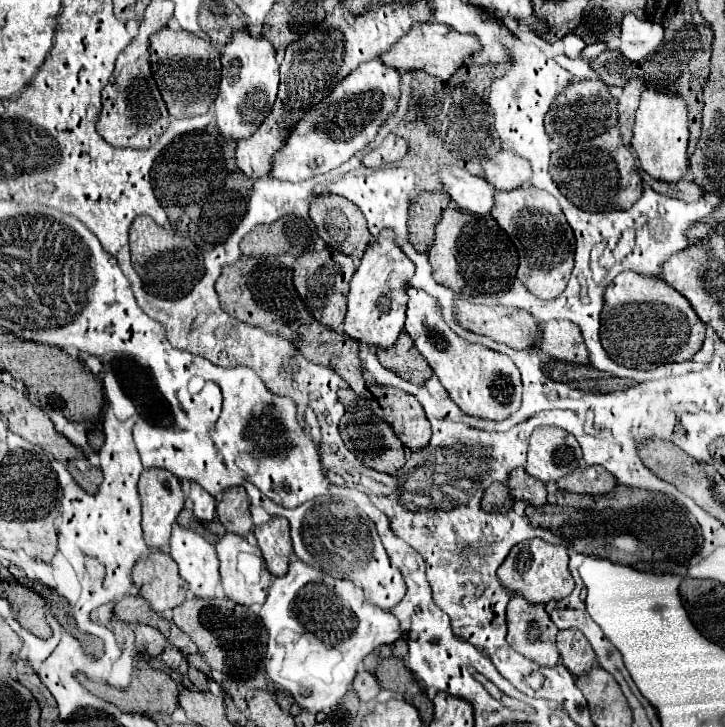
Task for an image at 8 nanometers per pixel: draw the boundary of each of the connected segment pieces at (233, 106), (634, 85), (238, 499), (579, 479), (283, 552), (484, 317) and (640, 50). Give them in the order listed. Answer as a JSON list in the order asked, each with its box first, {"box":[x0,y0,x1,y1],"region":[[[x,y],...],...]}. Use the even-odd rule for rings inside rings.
[{"box":[214,31,278,139],"region":[[[248,31],[234,33],[232,41],[222,49],[222,83],[214,101],[218,129],[224,137],[246,139],[270,113],[278,91],[278,63],[272,45],[260,37],[252,37]]]},{"box":[618,79,644,139],"region":[[[632,79],[626,83],[622,97],[618,99],[618,113],[620,113],[620,133],[622,139],[632,137],[632,127],[634,127],[634,111],[638,109],[638,101],[642,95],[644,83],[640,79]]]},{"box":[216,487,254,537],"region":[[[230,487],[226,489],[226,493],[222,493],[222,499],[216,505],[216,515],[228,533],[236,533],[242,537],[250,533],[254,525],[248,505],[250,503],[244,487]]]},{"box":[558,465,616,495],"region":[[[600,465],[576,469],[574,473],[558,479],[558,487],[572,493],[588,493],[588,495],[602,495],[610,493],[616,487],[616,479],[606,473]]]},{"box":[254,517,292,575],"region":[[[274,517],[268,523],[254,529],[258,547],[272,575],[284,575],[288,569],[288,557],[292,553],[292,539],[288,531],[288,521],[284,517]]]},{"box":[456,301,538,351],"region":[[[456,301],[456,319],[460,325],[474,333],[482,333],[492,337],[494,341],[506,343],[512,349],[522,349],[522,351],[534,351],[534,337],[538,337],[538,321],[534,315],[530,315],[524,309],[514,309],[514,307],[486,307],[486,305],[476,305],[470,301]]]},{"box":[620,13,664,61],"region":[[[628,13],[622,19],[622,33],[620,33],[620,51],[630,61],[642,61],[650,53],[656,51],[656,47],[664,39],[664,27],[654,21],[642,21],[636,15]]]}]

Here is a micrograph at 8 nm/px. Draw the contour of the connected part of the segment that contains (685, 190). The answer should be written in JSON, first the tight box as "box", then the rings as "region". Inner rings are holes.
{"box":[644,177,706,201],"region":[[[644,177],[644,183],[648,183],[650,187],[654,187],[654,191],[664,193],[664,195],[670,195],[670,197],[676,197],[680,201],[700,201],[706,195],[706,191],[702,187],[698,187],[690,179],[682,179],[682,181],[678,181],[674,185],[674,183],[662,183],[662,181]]]}

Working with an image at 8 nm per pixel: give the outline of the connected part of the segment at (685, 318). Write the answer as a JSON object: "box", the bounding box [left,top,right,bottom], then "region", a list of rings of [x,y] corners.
{"box":[600,273,706,369],"region":[[[620,273],[606,289],[606,305],[602,309],[600,337],[604,349],[616,363],[636,369],[652,369],[660,363],[688,361],[702,347],[706,325],[698,321],[690,301],[678,295],[672,285],[660,277]]]}

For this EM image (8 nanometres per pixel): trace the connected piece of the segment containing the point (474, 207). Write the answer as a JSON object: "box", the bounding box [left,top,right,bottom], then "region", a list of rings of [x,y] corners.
{"box":[440,167,496,215],"region":[[[460,167],[440,169],[440,179],[448,189],[448,195],[462,211],[472,215],[486,215],[494,207],[496,189],[478,175],[468,173]]]}

